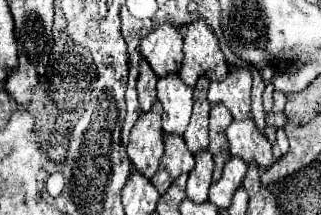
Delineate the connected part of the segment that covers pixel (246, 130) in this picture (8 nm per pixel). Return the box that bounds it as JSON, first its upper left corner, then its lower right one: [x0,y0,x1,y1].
[226,118,274,168]

